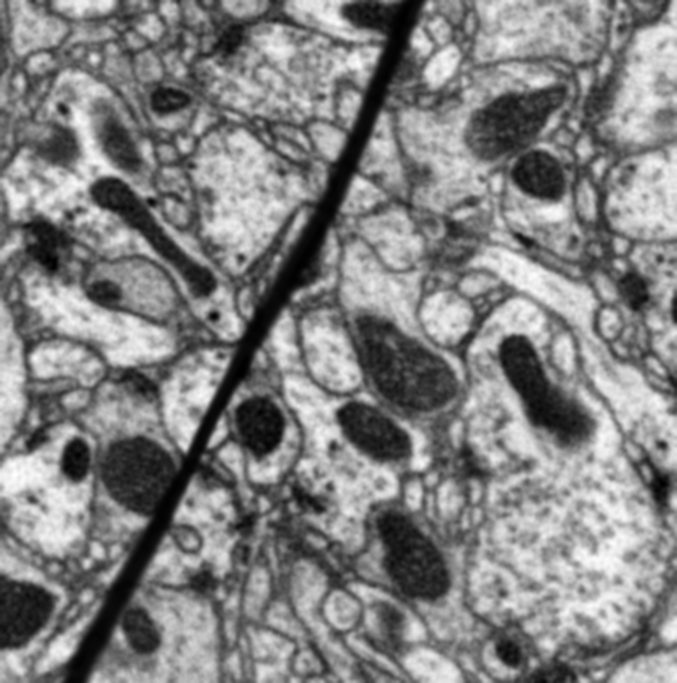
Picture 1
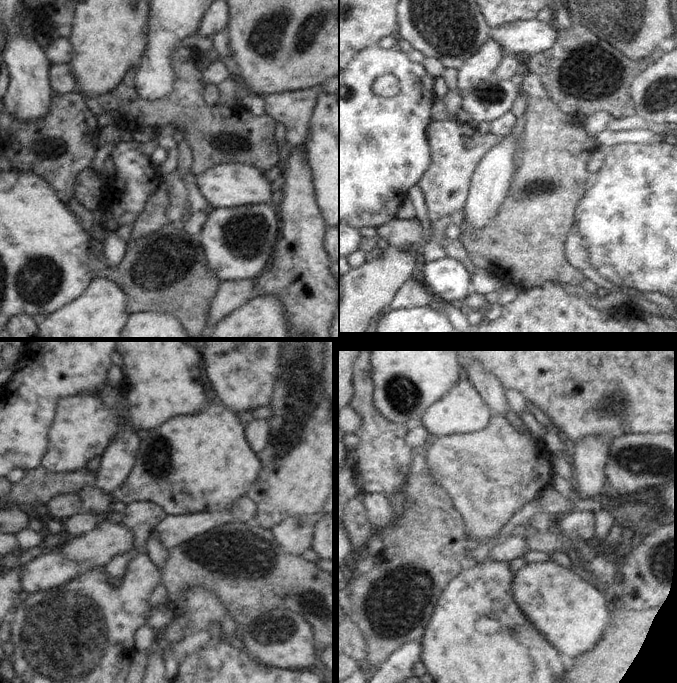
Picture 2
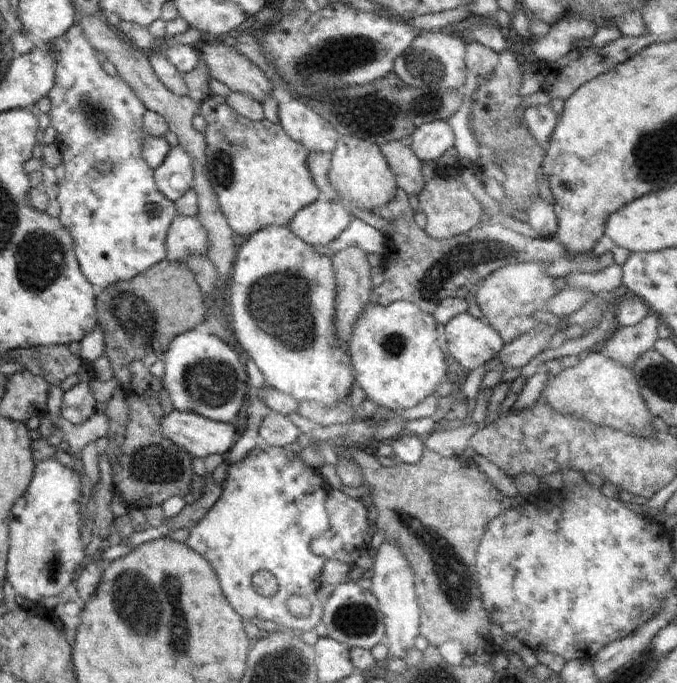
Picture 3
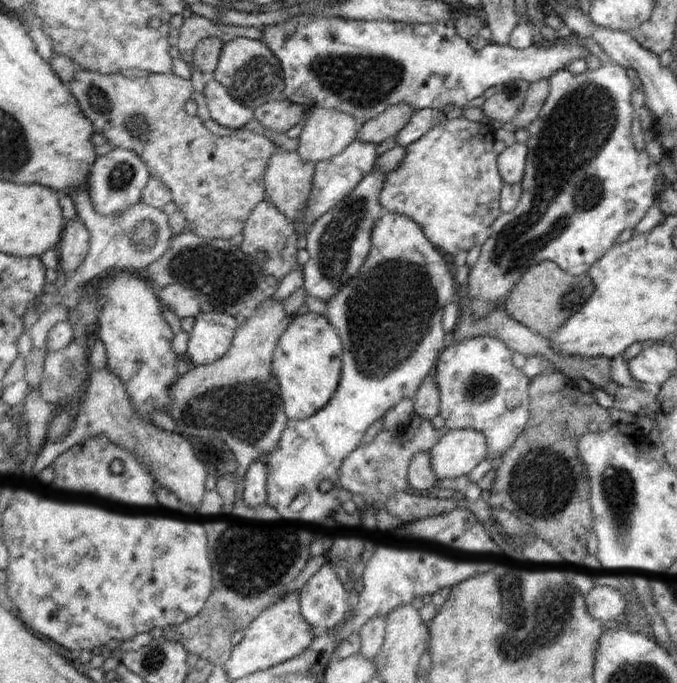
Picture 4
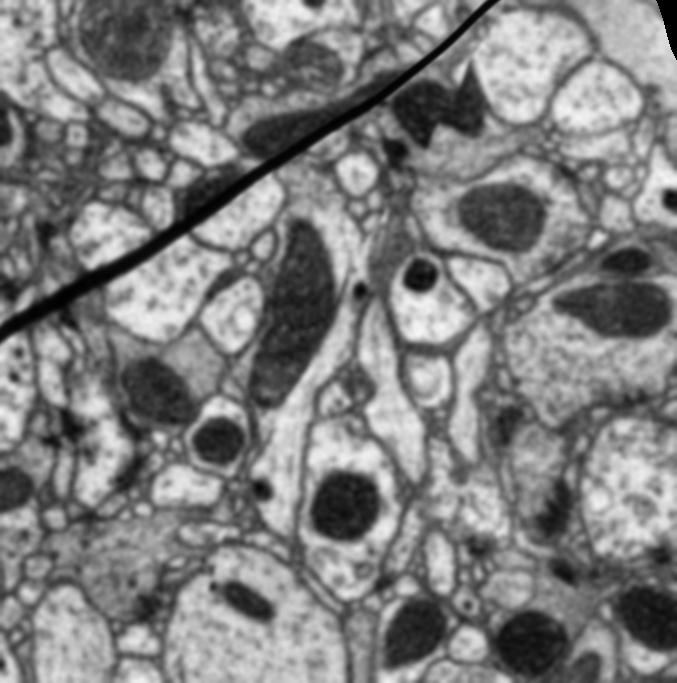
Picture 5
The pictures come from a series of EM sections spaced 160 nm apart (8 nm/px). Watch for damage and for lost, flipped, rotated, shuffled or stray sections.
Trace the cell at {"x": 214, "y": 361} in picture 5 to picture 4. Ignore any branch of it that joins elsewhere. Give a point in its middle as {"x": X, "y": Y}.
{"x": 544, "y": 297}

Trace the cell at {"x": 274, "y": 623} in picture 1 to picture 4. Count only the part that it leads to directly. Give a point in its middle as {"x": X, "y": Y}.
{"x": 302, "y": 673}

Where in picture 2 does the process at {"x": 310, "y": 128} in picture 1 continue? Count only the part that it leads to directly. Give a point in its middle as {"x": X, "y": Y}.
{"x": 93, "y": 550}

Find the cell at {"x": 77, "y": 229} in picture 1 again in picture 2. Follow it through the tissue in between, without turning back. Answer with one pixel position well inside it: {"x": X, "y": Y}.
{"x": 71, "y": 352}

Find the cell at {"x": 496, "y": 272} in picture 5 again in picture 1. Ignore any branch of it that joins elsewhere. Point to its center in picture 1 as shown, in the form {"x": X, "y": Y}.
{"x": 447, "y": 316}

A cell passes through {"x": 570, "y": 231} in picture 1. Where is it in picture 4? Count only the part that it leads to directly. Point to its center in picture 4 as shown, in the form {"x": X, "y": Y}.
{"x": 116, "y": 182}

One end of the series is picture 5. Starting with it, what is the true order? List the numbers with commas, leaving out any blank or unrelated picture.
5, 2, 3, 4, 1

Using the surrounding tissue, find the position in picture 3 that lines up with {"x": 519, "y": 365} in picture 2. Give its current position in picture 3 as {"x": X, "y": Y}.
{"x": 509, "y": 413}

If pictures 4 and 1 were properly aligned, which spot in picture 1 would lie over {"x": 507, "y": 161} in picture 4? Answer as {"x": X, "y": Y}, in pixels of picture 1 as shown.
{"x": 187, "y": 164}

